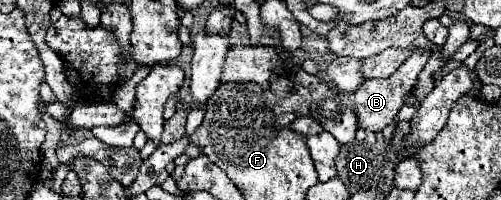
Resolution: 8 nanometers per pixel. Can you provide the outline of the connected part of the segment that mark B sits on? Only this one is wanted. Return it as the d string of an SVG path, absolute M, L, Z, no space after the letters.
M418 48L392 76L388 76L388 78L370 78L362 86L356 88L356 92L354 92L354 112L356 112L358 128L380 132L382 128L386 128L392 122L392 118L402 108L404 98L416 86L416 78L420 74L420 70L424 68L426 60L430 58L430 54L432 52L426 50L426 48Z

